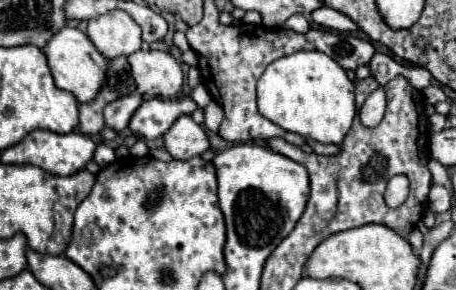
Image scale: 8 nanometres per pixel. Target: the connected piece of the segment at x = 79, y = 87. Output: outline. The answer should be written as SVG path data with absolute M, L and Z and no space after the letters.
M75 27L61 29L55 37L51 37L51 41L43 49L43 53L49 61L55 85L59 89L73 93L79 103L95 101L97 93L103 89L103 85L107 81L107 59L95 49L95 45L89 41L89 37L85 33L81 33Z

